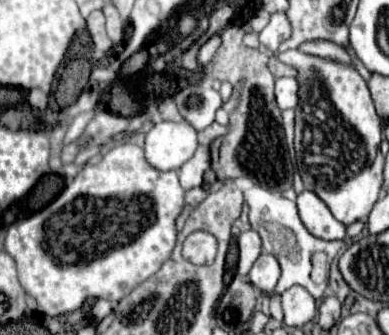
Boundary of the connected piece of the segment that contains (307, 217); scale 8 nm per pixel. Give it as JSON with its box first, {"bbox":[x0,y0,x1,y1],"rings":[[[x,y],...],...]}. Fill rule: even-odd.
{"bbox":[296,191,346,241],"rings":[[[302,191],[296,203],[298,203],[300,219],[312,235],[324,241],[340,241],[346,237],[346,227],[334,219],[330,209],[322,203],[318,195],[314,195],[312,191]]]}

